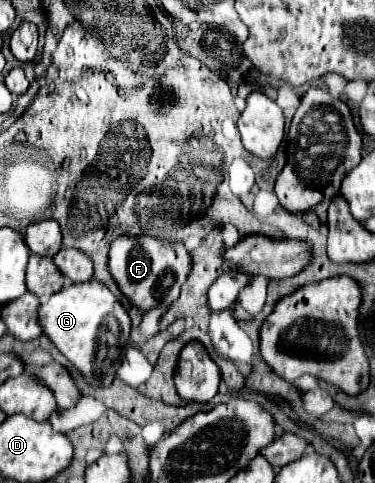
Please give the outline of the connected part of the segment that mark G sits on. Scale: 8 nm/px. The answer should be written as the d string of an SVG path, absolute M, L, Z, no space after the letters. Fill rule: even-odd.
M98 279L82 285L68 285L40 303L38 319L44 333L54 341L62 355L84 373L92 383L110 385L126 351L130 335L130 313L124 303Z

